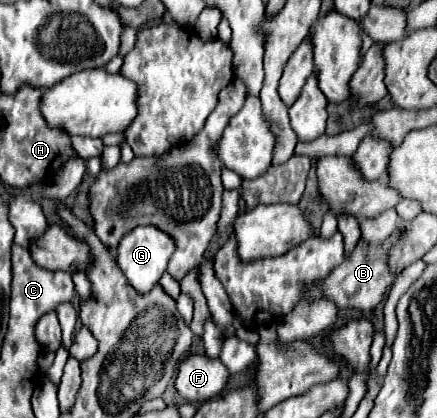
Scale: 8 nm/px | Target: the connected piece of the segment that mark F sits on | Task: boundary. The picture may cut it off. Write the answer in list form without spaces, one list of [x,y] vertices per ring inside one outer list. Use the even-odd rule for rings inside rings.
[[[190,354],[178,366],[176,390],[188,402],[206,402],[218,396],[228,384],[230,372],[222,362]]]

